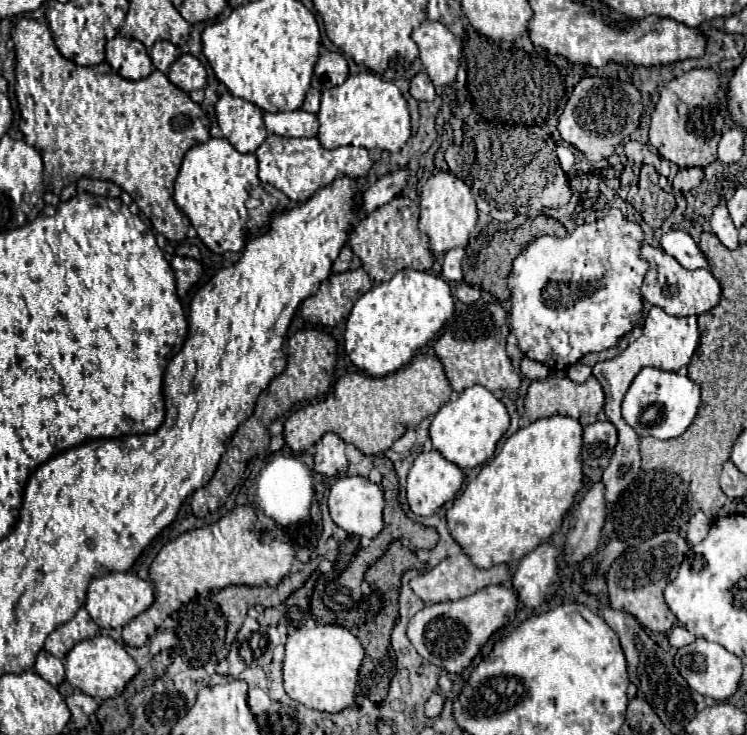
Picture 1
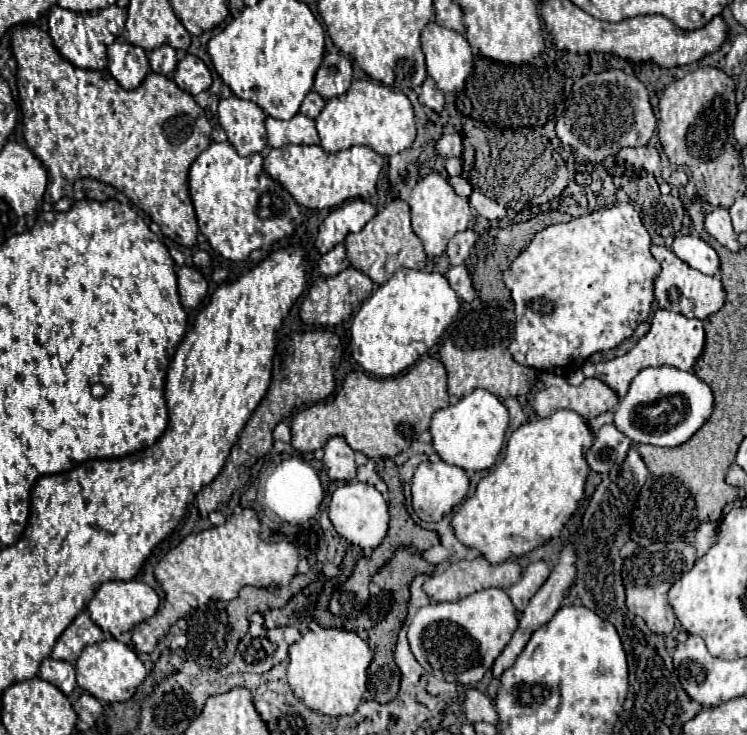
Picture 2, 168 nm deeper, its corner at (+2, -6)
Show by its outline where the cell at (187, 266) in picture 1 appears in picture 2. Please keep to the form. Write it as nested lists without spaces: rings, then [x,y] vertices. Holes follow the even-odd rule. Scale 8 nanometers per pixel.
[[[187,265],[181,267],[177,271],[177,281],[179,281],[179,295],[181,295],[183,307],[197,307],[207,295],[209,285],[205,277],[193,267],[187,267]]]

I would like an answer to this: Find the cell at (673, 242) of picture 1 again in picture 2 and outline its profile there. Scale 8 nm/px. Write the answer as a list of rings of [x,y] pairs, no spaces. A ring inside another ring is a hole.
[[[691,235],[677,237],[673,241],[673,251],[689,267],[693,267],[705,275],[717,275],[719,273],[719,255],[701,237],[691,237]]]

